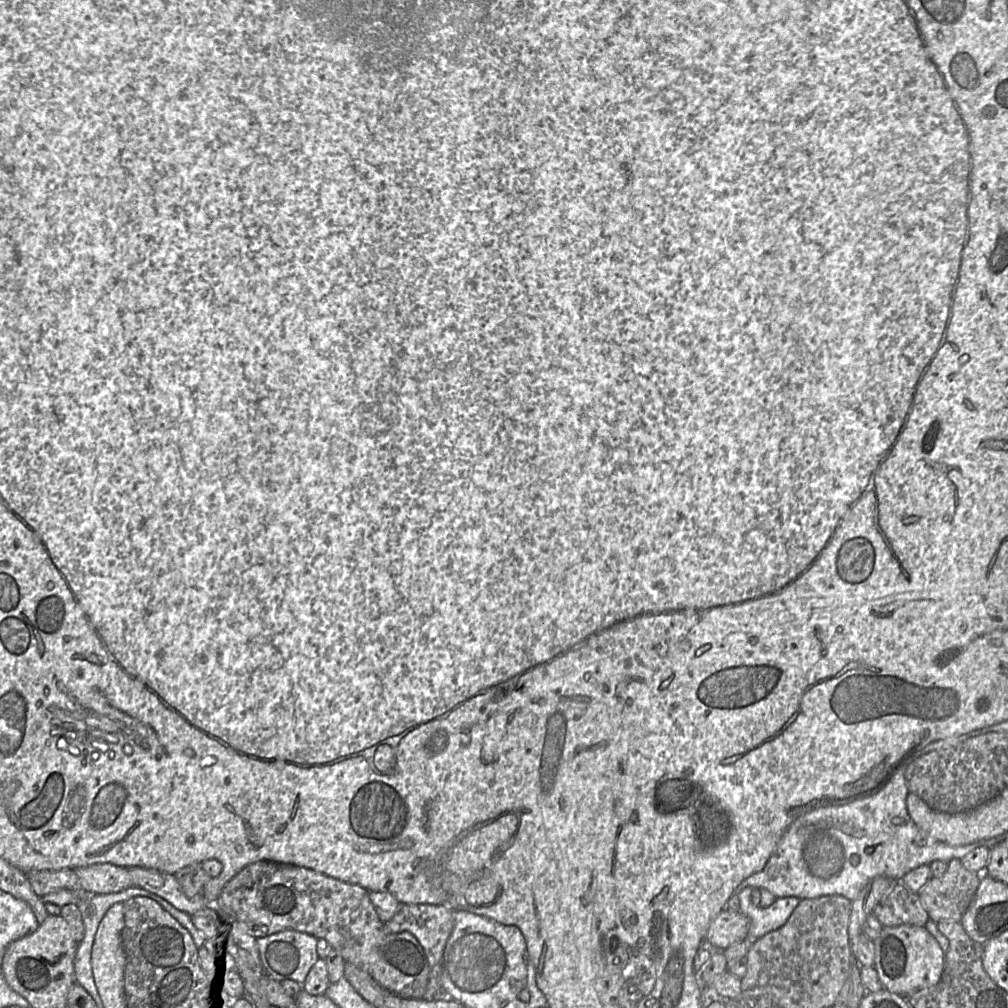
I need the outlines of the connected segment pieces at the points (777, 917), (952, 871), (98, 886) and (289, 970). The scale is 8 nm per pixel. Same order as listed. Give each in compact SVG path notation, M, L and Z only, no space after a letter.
M745 887L738 893L740 912L750 921L747 937L744 940L750 944L782 927L800 902L799 898L788 896L776 898L774 903L767 908L757 907L751 901L752 889L752 887Z
M960 859L948 862L948 868L941 877L932 877L918 893L929 918L935 923L950 920L961 922L980 884L981 874L974 873L963 867Z
M94 864L73 870L78 876L83 893L117 893L133 886L128 869L113 864Z
M285 930L257 939L257 949L264 973L281 983L290 980L303 985L318 961L318 940L308 934Z

